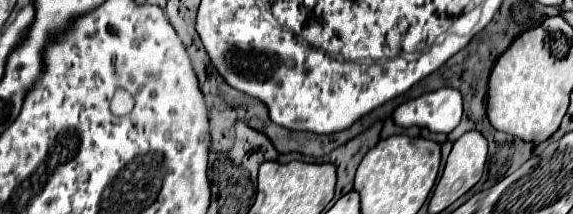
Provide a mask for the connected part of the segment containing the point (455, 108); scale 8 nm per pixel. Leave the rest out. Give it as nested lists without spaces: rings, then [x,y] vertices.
[[[440,87],[396,107],[392,113],[400,127],[428,127],[434,133],[450,133],[462,117],[462,95],[452,87]]]

